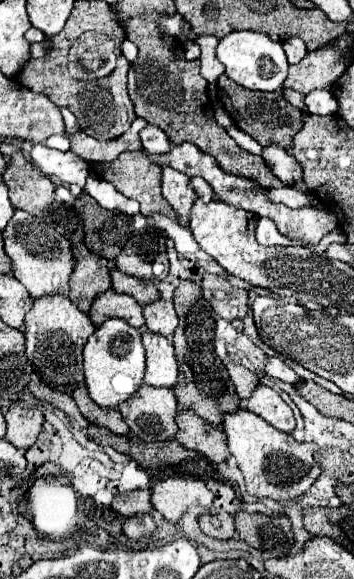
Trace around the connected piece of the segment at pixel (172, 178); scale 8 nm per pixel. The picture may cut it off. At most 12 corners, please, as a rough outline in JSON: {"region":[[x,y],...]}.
{"region":[[161,164],[165,200],[181,216],[187,216],[195,198],[189,178]]}

